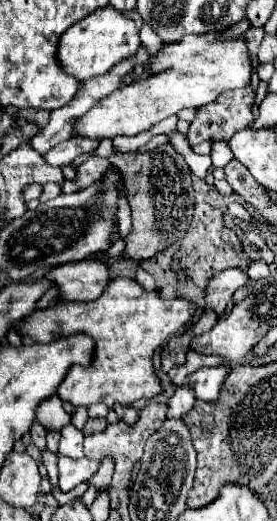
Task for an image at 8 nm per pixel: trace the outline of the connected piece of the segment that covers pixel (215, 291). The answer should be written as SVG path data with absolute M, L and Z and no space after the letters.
M227 268L227 270L215 274L207 282L203 310L213 310L217 314L217 318L223 318L229 298L245 282L247 282L247 274L243 270L239 270L239 268Z

